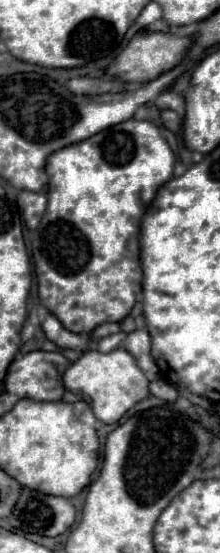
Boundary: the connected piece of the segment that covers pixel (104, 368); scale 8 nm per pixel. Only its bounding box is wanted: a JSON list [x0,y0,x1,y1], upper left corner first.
[63,348,149,424]

